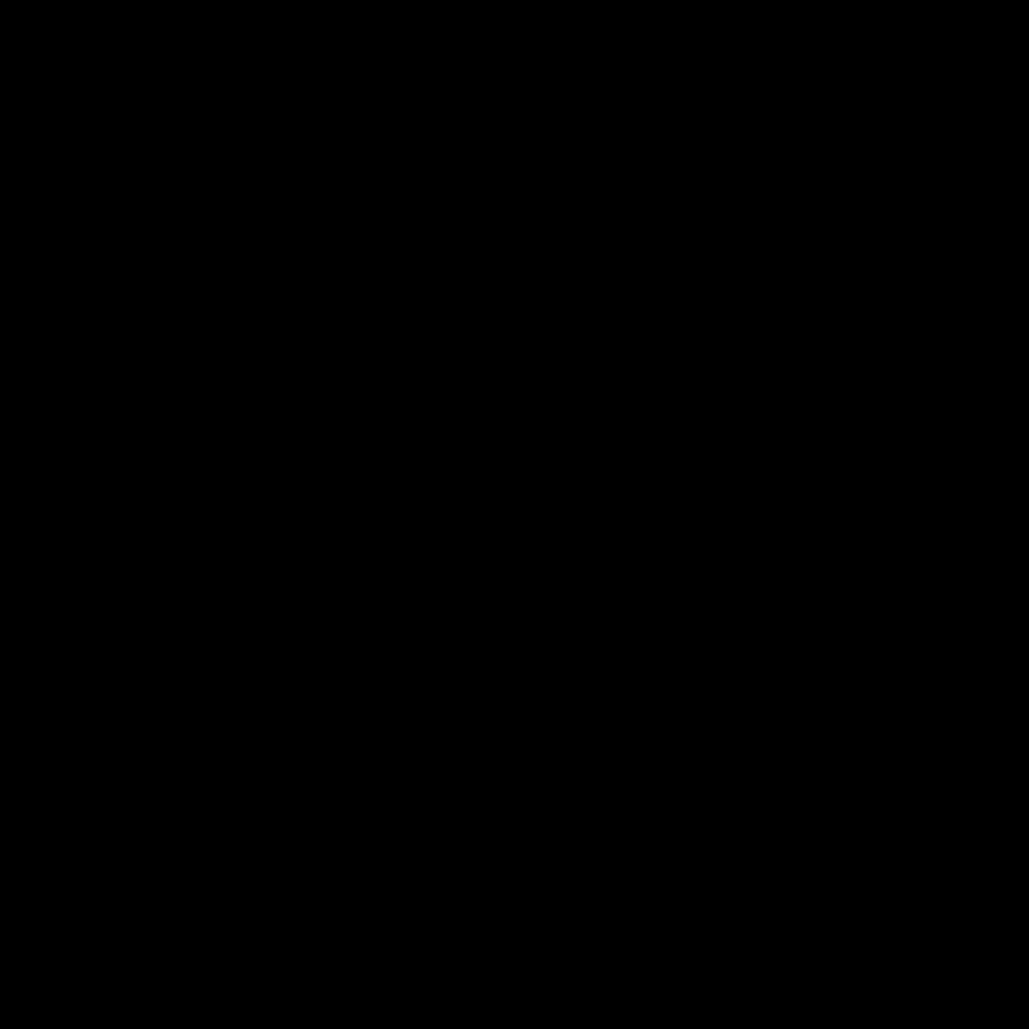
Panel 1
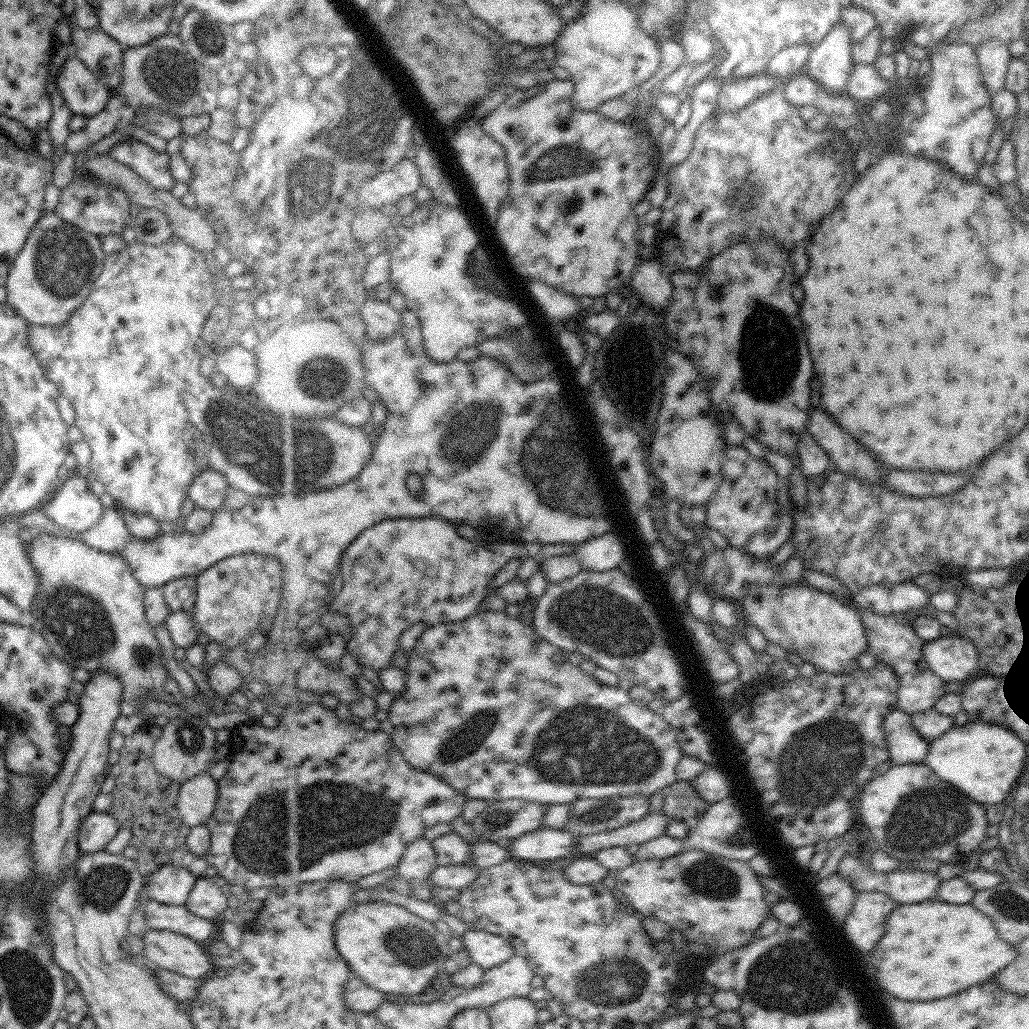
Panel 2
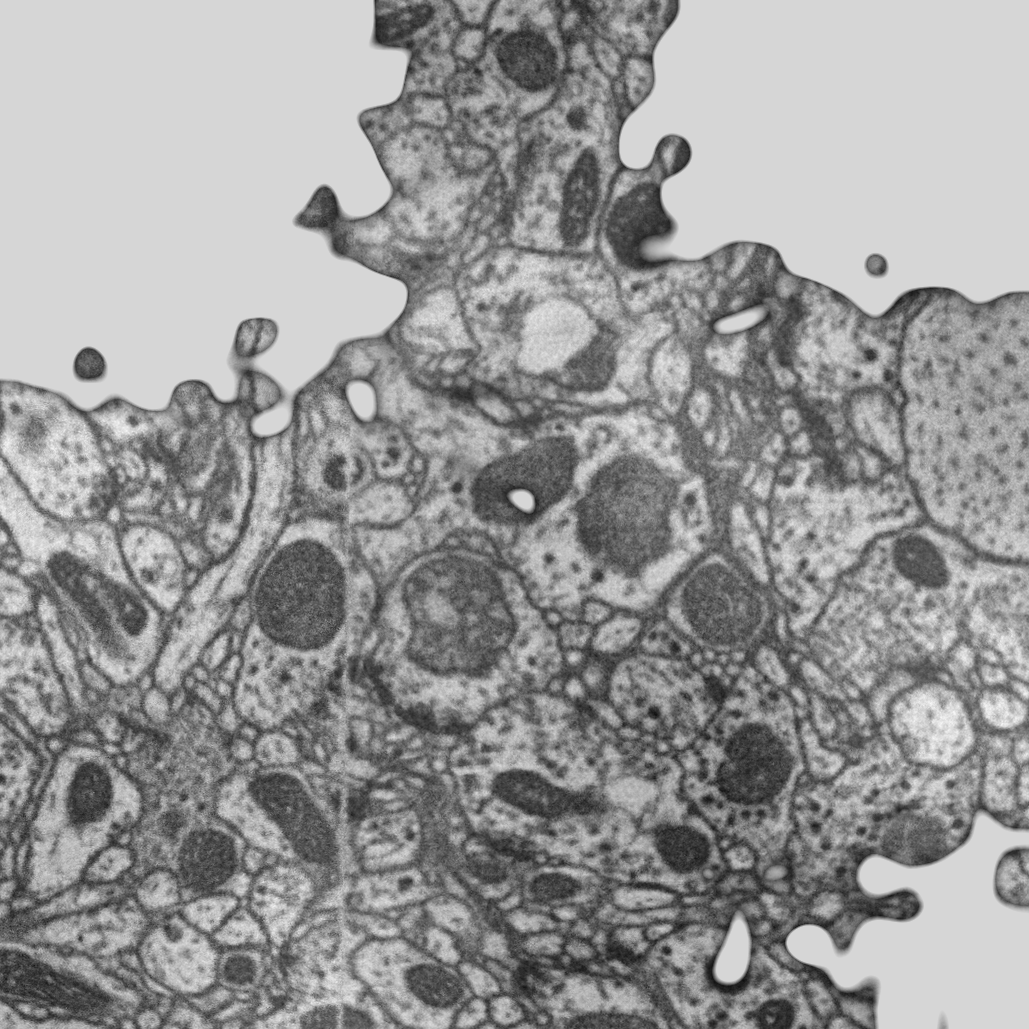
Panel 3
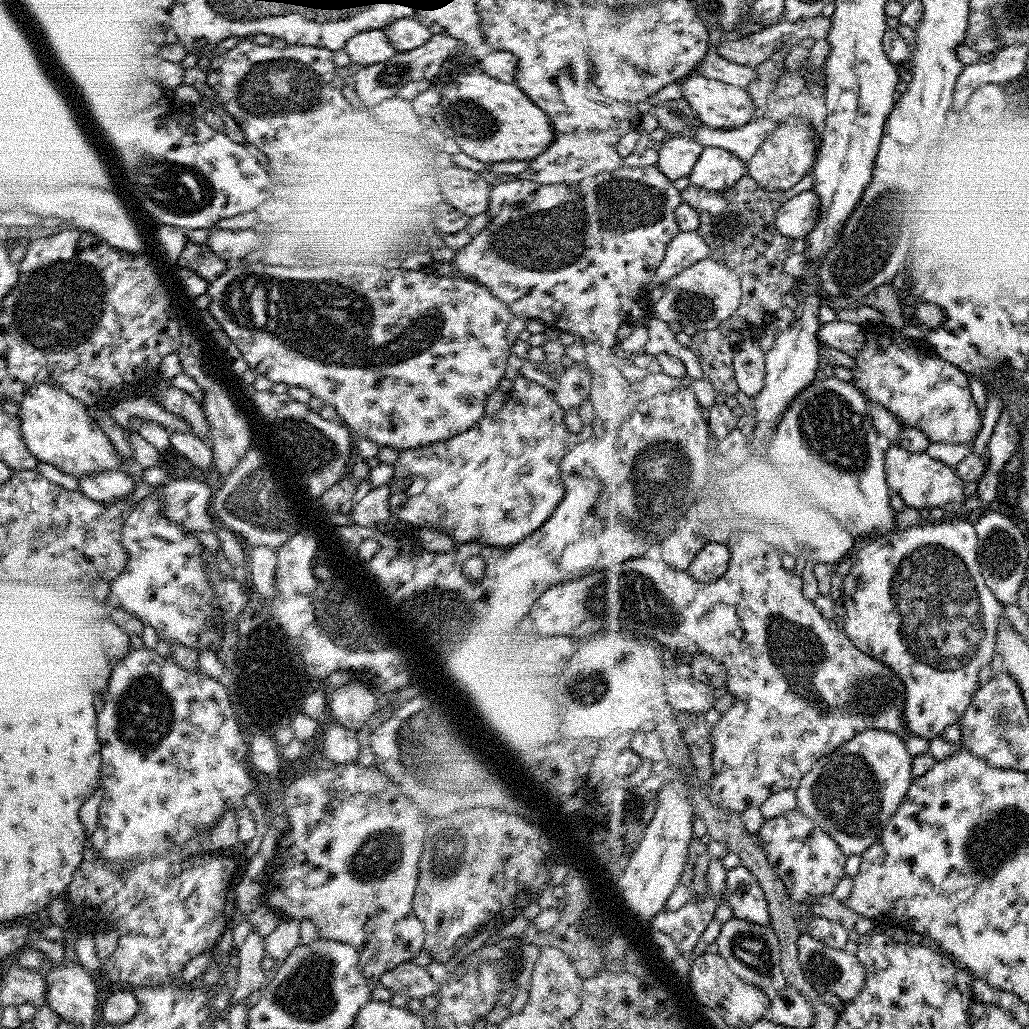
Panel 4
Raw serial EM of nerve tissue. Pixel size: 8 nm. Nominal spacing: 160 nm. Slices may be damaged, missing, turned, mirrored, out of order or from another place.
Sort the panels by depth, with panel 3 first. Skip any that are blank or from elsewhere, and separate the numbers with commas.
3, 4, 2

